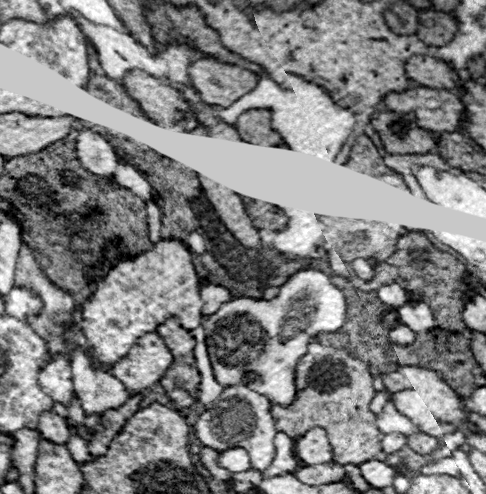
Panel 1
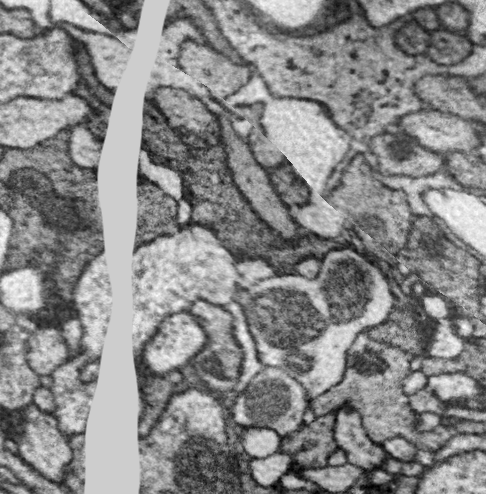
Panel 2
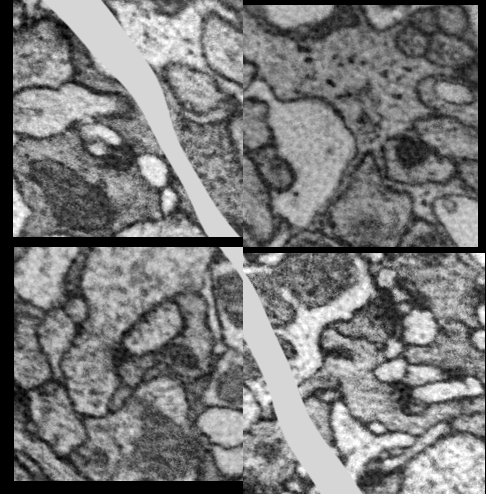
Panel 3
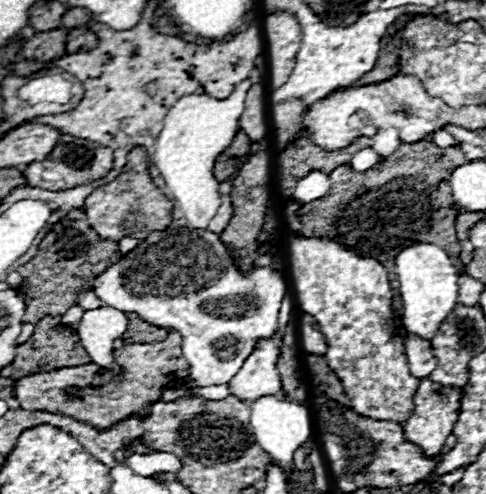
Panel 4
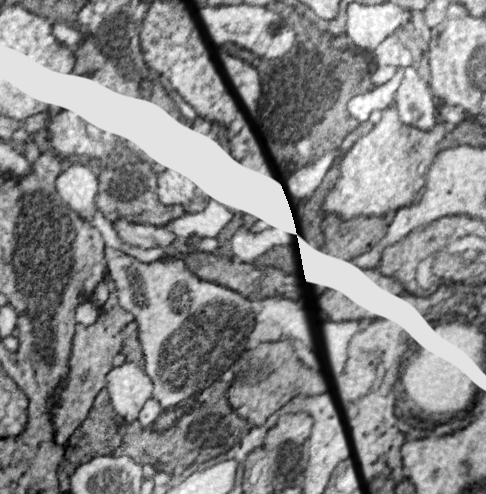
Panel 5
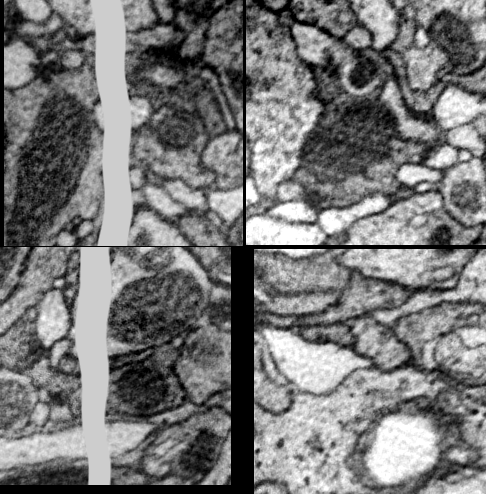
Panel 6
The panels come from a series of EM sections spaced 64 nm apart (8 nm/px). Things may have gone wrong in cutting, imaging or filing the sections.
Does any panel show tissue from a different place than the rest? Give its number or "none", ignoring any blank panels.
none

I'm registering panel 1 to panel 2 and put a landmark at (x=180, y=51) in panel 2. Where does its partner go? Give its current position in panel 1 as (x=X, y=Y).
(x=188, y=60)

